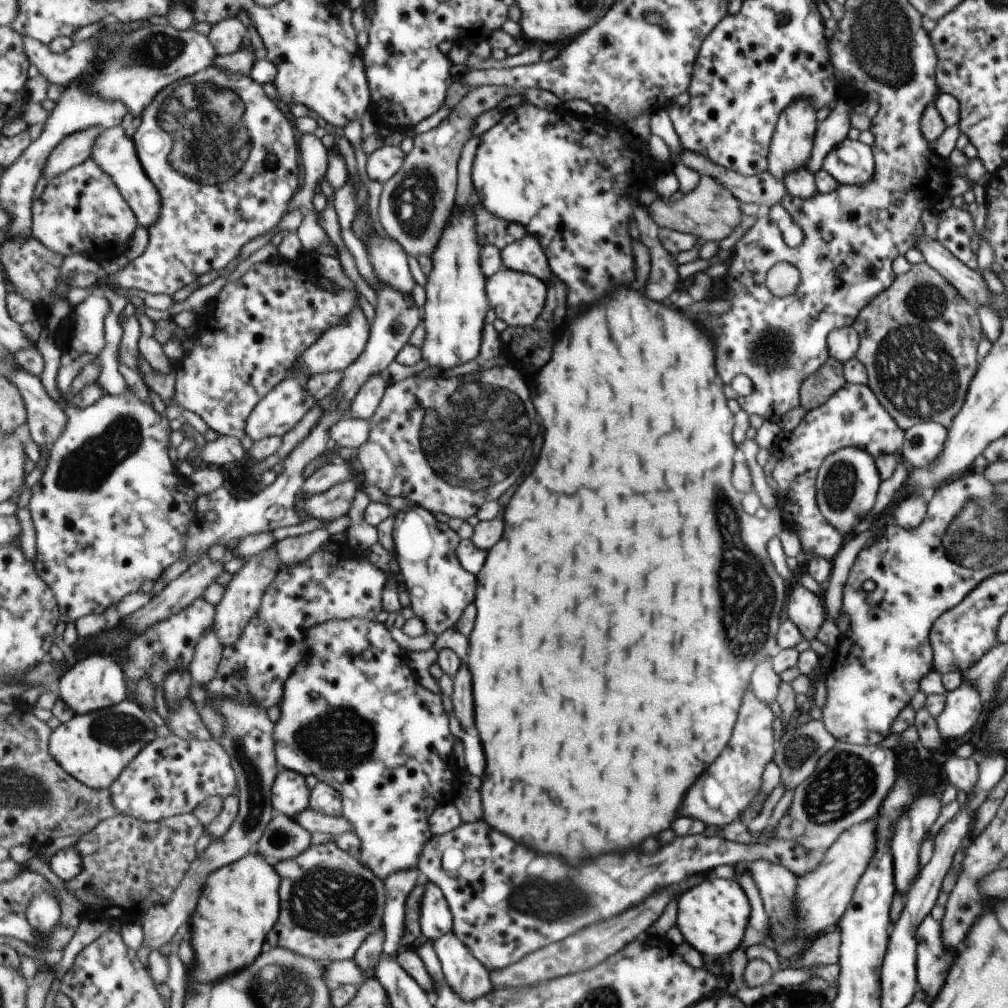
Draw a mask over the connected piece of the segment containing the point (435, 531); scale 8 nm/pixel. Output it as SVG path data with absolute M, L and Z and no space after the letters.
M415 504L405 511L399 511L394 524L394 543L400 566L399 576L409 593L411 608L420 621L420 630L441 636L449 628L455 629L465 608L476 602L478 575L469 572L459 560L457 549L462 541L451 526L442 523L431 511Z

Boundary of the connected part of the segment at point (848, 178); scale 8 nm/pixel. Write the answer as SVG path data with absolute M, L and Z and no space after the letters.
M845 137L823 157L820 168L841 185L862 185L870 181L873 163L870 146Z

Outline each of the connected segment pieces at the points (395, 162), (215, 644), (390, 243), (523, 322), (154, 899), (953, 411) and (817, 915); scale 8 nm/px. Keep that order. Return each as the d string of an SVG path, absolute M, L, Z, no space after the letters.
M401 146L381 147L367 158L367 173L372 180L384 185L404 167L406 156Z
M212 629L200 641L196 648L196 658L192 662L190 673L192 679L201 688L210 683L220 668L224 658L224 646Z
M374 229L373 232L374 235L365 248L377 278L410 295L415 288L415 278L409 268L406 250L395 239L381 238Z
M502 268L489 278L488 294L496 316L511 327L531 326L544 312L548 302L548 287L543 279L509 268Z
M192 813L160 821L121 814L103 821L74 843L83 866L75 878L65 882L66 890L80 901L84 919L107 919L113 926L117 922L144 923L153 909L172 900L188 876L205 827Z
M925 262L910 265L910 269L905 274L896 275L893 279L893 286L889 285L888 287L889 290L885 289L885 294L879 293L877 298L873 297L865 304L865 310L861 310L861 318L857 318L857 322L851 324L853 330L856 330L859 336L859 348L856 350L854 357L863 364L867 371L868 380L866 385L875 392L875 396L901 430L908 429L926 420L939 423L947 430L956 414L960 412L959 408L964 406L963 396L965 396L965 390L968 390L967 382L971 381L971 376L975 372L975 352L977 352L975 348L977 348L977 342L979 342L979 332L982 331L978 316L975 314L975 308L971 308L947 280Z
M870 818L859 824L846 828L835 839L835 842L823 853L821 864L805 874L801 878L801 914L805 914L805 934L806 940L811 940L821 934L823 928L833 926L839 916L843 914L847 902L851 900L853 888L859 880L859 876L865 872L867 862L872 860L876 850L876 820Z

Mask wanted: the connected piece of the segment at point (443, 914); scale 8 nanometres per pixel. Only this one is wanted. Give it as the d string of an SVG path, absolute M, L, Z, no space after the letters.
M427 883L421 903L422 934L429 941L439 940L453 932L454 918L448 898L435 883Z

